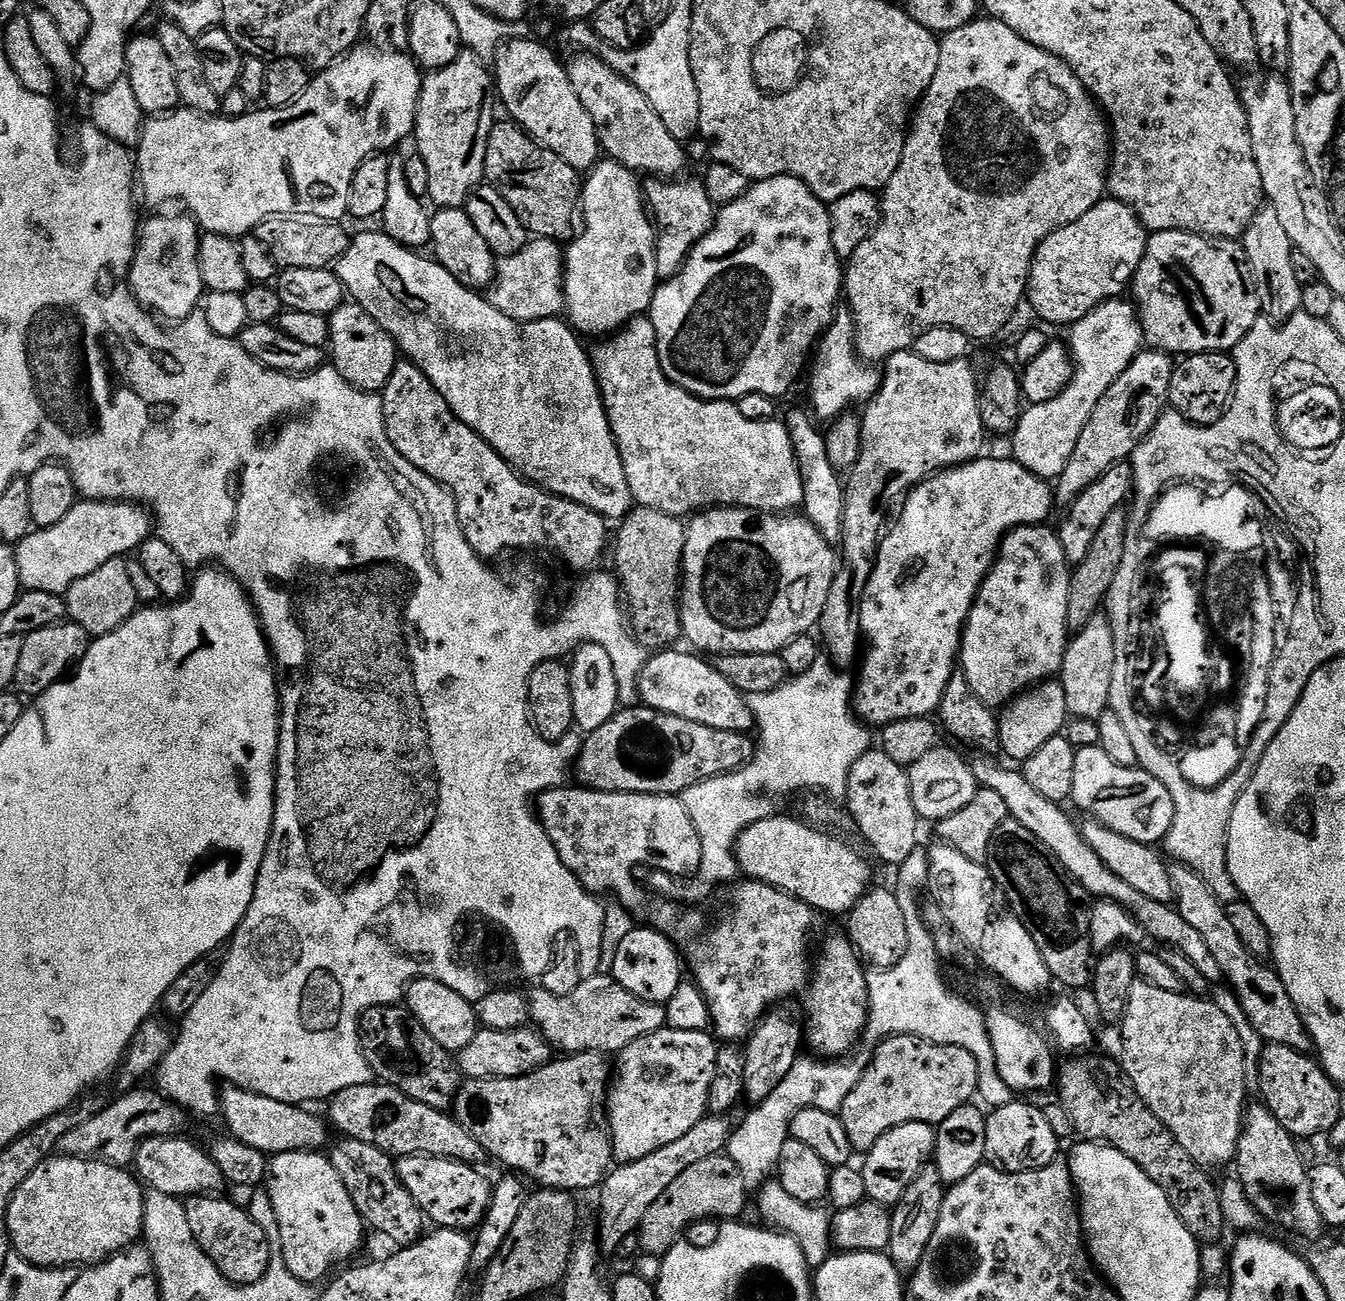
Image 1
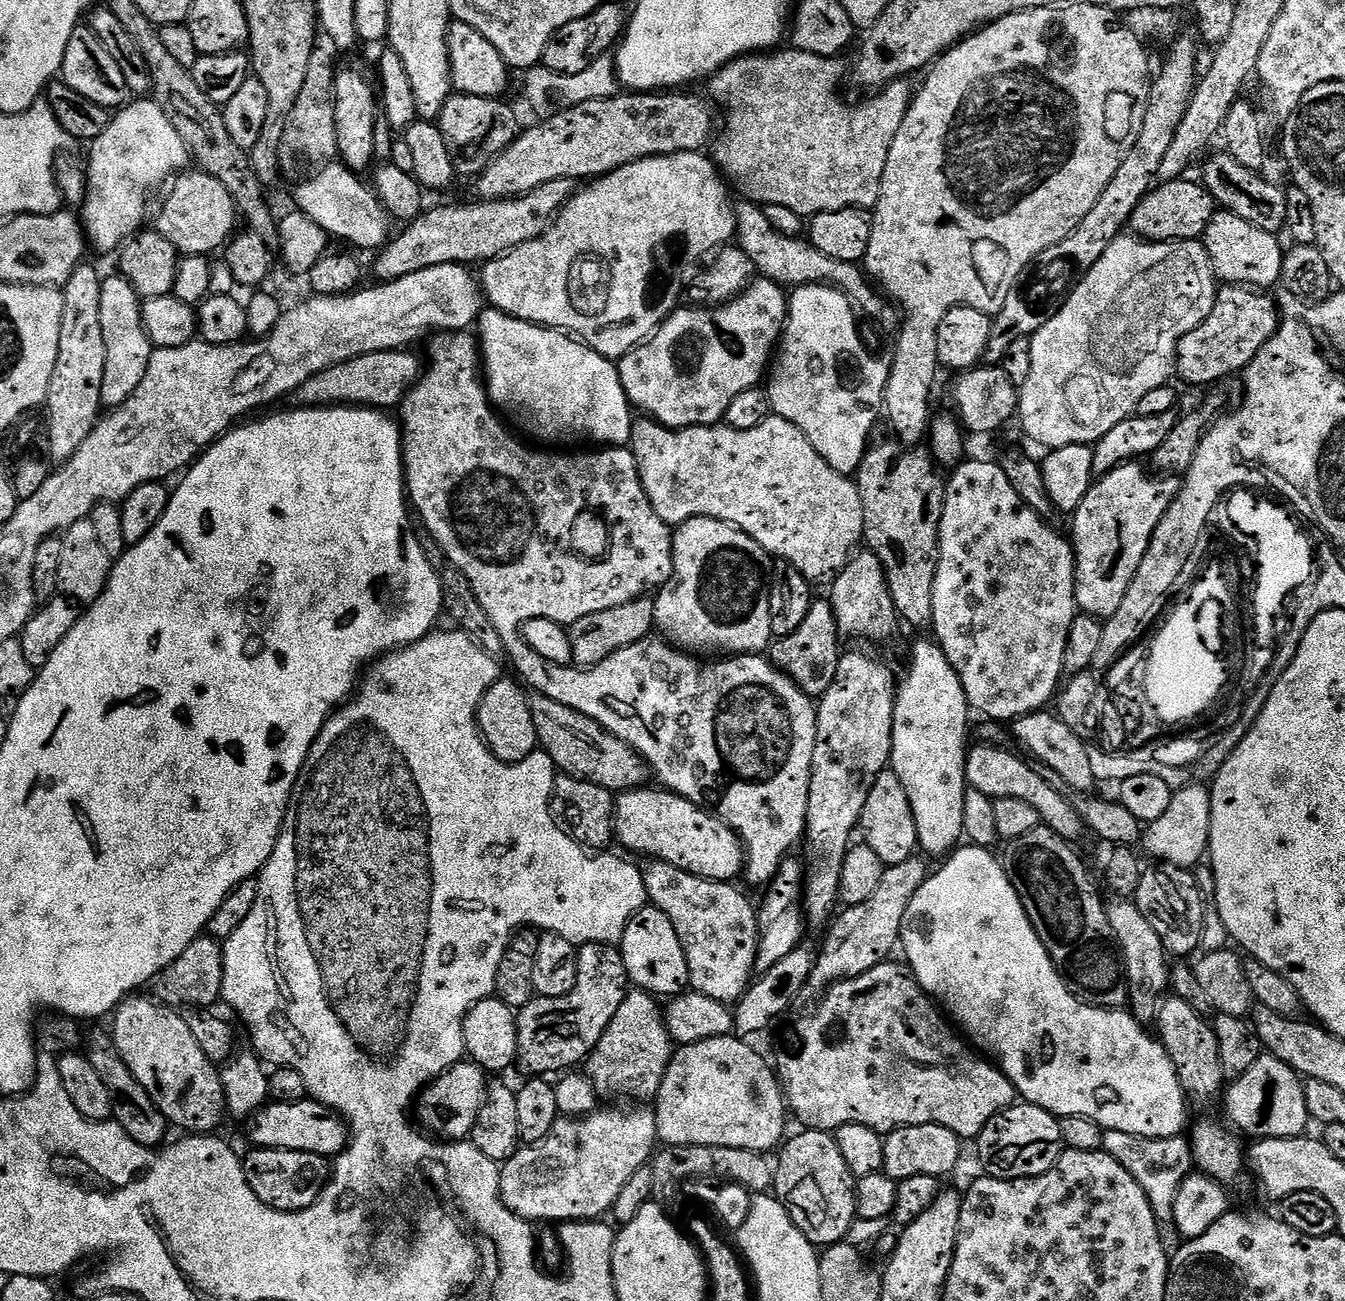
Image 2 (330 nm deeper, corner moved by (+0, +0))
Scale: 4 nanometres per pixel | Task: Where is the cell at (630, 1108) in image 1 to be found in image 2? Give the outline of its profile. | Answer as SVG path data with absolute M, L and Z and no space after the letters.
M733 1034L682 1044L673 1051L660 1091L654 1097L656 1135L665 1145L673 1148L726 1146L768 1154L772 1147L775 1149L785 1139L784 1127L790 1121L790 1112L783 1087L773 1065L769 1061L767 1064L748 1044L751 1043L747 1039Z

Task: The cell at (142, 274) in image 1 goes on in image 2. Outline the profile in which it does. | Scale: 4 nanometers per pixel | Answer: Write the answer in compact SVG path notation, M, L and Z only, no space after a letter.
M113 274L112 277L104 280L101 290L101 320L103 341L106 344L106 364L101 402L103 407L108 410L118 409L128 401L130 394L134 394L134 390L138 390L138 386L142 386L142 378L146 378L146 366L150 366L150 358L154 349L142 322L141 303L142 297L138 295L131 282L125 280L123 276Z

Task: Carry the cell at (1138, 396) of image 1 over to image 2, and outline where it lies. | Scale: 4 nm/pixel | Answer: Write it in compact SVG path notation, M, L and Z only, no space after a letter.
M1243 284L1221 287L1216 293L1214 310L1176 347L1175 375L1181 376L1188 384L1211 386L1220 380L1227 380L1243 373L1250 361L1274 338L1280 329L1281 309L1263 291Z

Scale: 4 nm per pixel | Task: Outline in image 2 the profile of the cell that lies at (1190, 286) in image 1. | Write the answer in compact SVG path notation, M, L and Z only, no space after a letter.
M1218 210L1204 231L1202 243L1210 254L1217 281L1225 285L1243 284L1257 290L1268 290L1271 284L1281 283L1286 248L1285 245L1280 245L1280 238L1277 233L1267 232L1265 228L1246 222L1246 218L1238 218L1238 214Z

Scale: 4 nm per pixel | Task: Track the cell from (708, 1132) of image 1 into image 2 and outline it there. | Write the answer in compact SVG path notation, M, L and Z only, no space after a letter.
M914 854L906 862L887 865L882 882L878 882L878 890L874 890L866 902L847 905L844 913L841 911L831 921L827 929L828 937L824 945L818 948L816 965L804 987L805 997L823 997L825 991L840 980L849 980L858 974L866 974L866 970L874 970L874 966L885 963L891 957L888 955L895 948L897 951L906 906L910 906L910 898L914 898L914 894L918 894L918 890L928 881L930 867L927 862L923 855Z

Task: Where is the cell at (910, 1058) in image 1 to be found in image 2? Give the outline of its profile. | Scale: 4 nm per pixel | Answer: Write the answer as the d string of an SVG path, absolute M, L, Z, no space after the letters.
M885 962L874 966L874 970L866 970L866 974L858 974L849 980L840 980L837 984L825 991L820 1004L809 1016L804 1016L784 1037L776 1048L776 1060L774 1059L774 1071L783 1087L787 1107L791 1115L801 1120L805 1129L813 1132L835 1133L836 1129L847 1124L858 1126L870 1126L870 1130L881 1134L887 1134L895 1128L906 1126L926 1126L937 1124L946 1126L946 1130L954 1130L965 1141L975 1141L980 1131L997 1116L1017 1103L1016 1088L1006 1078L1006 1074L991 1059L985 1058L963 1035L958 1034L957 1029L946 1019L935 1000L922 990L920 983L903 963L892 964Z

